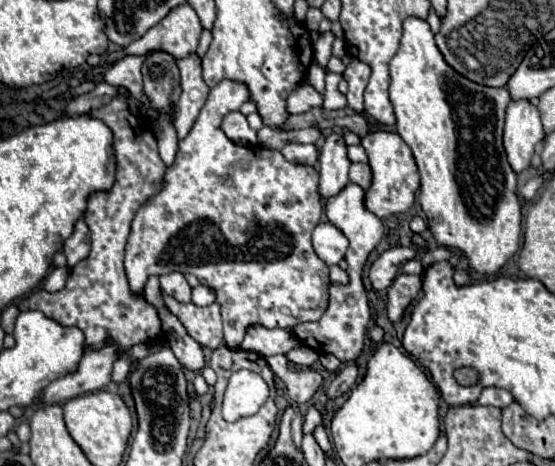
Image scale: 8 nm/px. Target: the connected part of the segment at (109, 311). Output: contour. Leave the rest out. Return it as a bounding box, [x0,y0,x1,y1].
[20,96,166,350]

